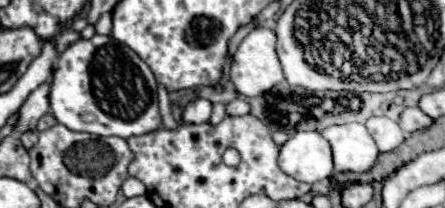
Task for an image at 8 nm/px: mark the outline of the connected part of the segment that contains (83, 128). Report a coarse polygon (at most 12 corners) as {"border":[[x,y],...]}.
{"border":[[110,36],[58,58],[50,112],[74,132],[162,126],[152,70]]}

